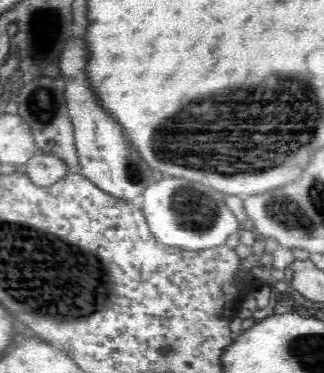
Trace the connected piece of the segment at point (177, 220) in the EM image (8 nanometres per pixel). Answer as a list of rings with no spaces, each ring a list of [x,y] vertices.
[[[162,176],[157,182],[152,180],[152,183],[143,191],[139,206],[156,241],[163,243],[164,246],[176,246],[188,251],[200,251],[221,246],[232,233],[237,233],[243,226],[233,211],[230,211],[230,208],[224,203],[224,195],[220,191],[194,180],[174,176]]]

